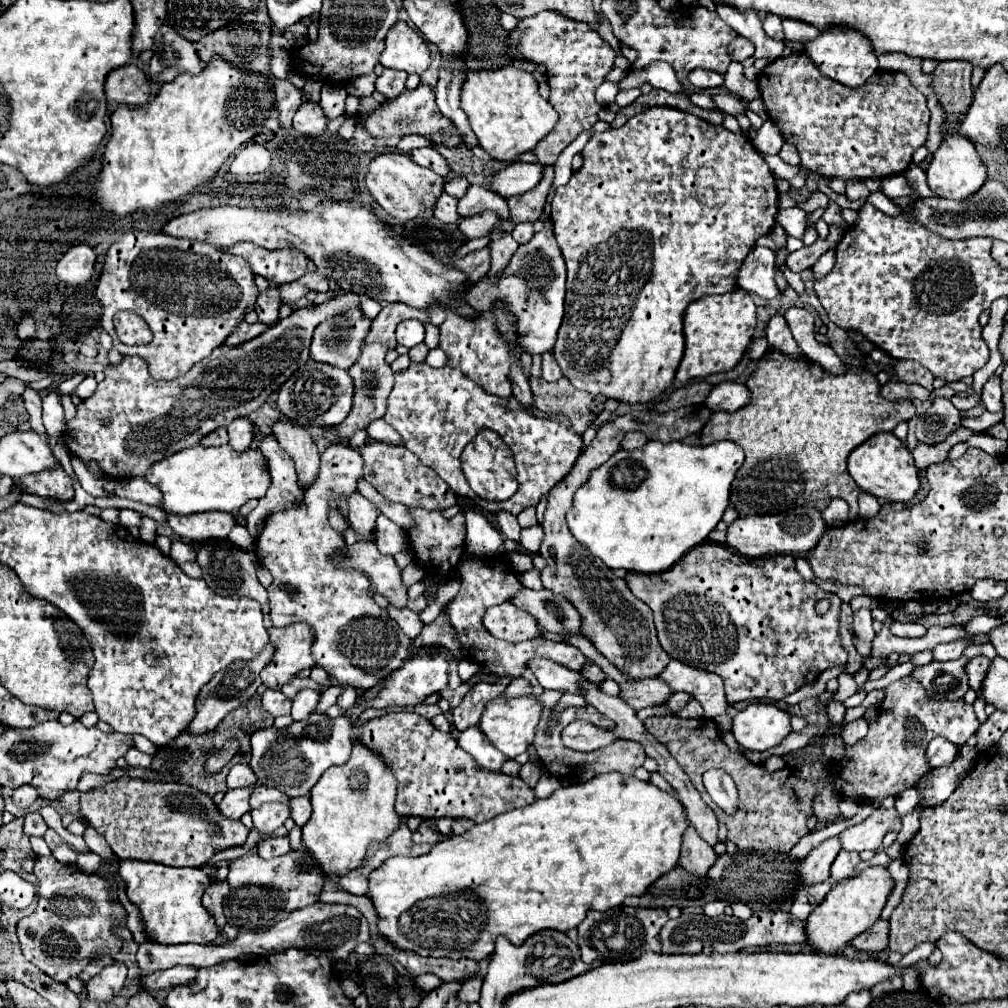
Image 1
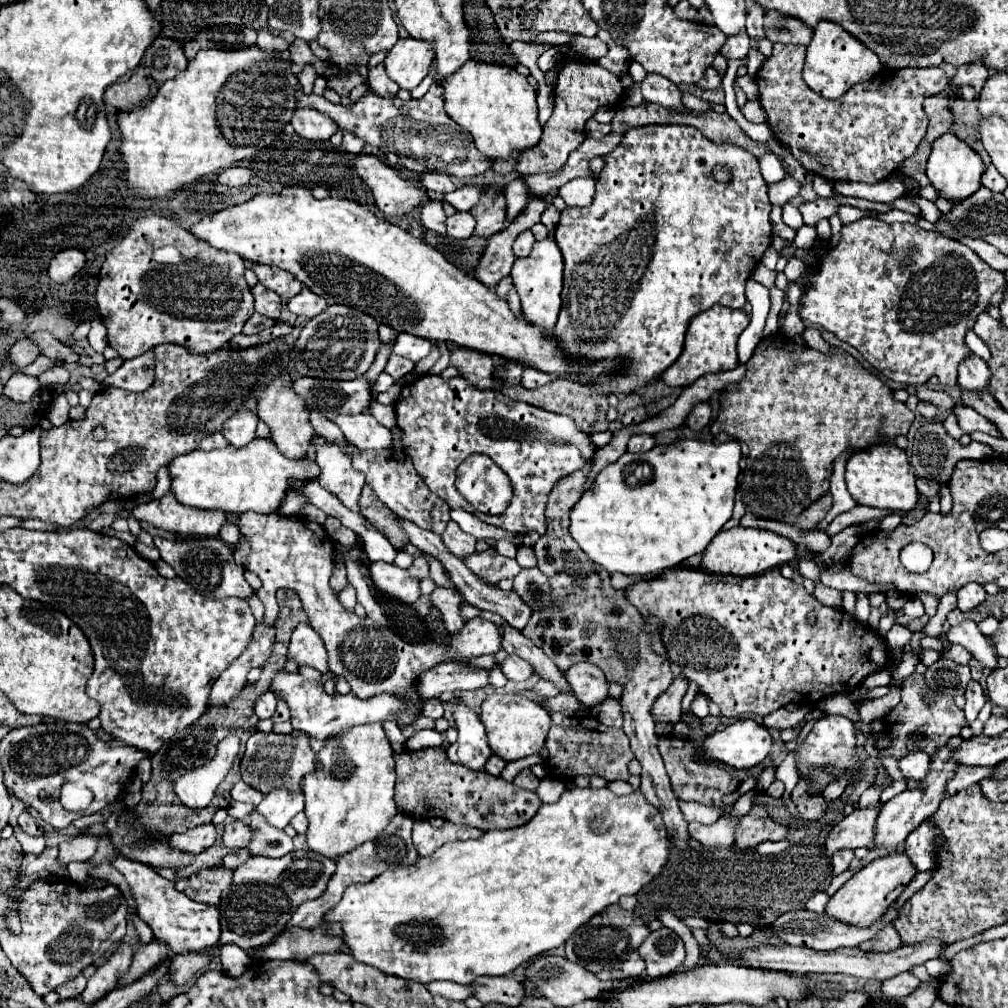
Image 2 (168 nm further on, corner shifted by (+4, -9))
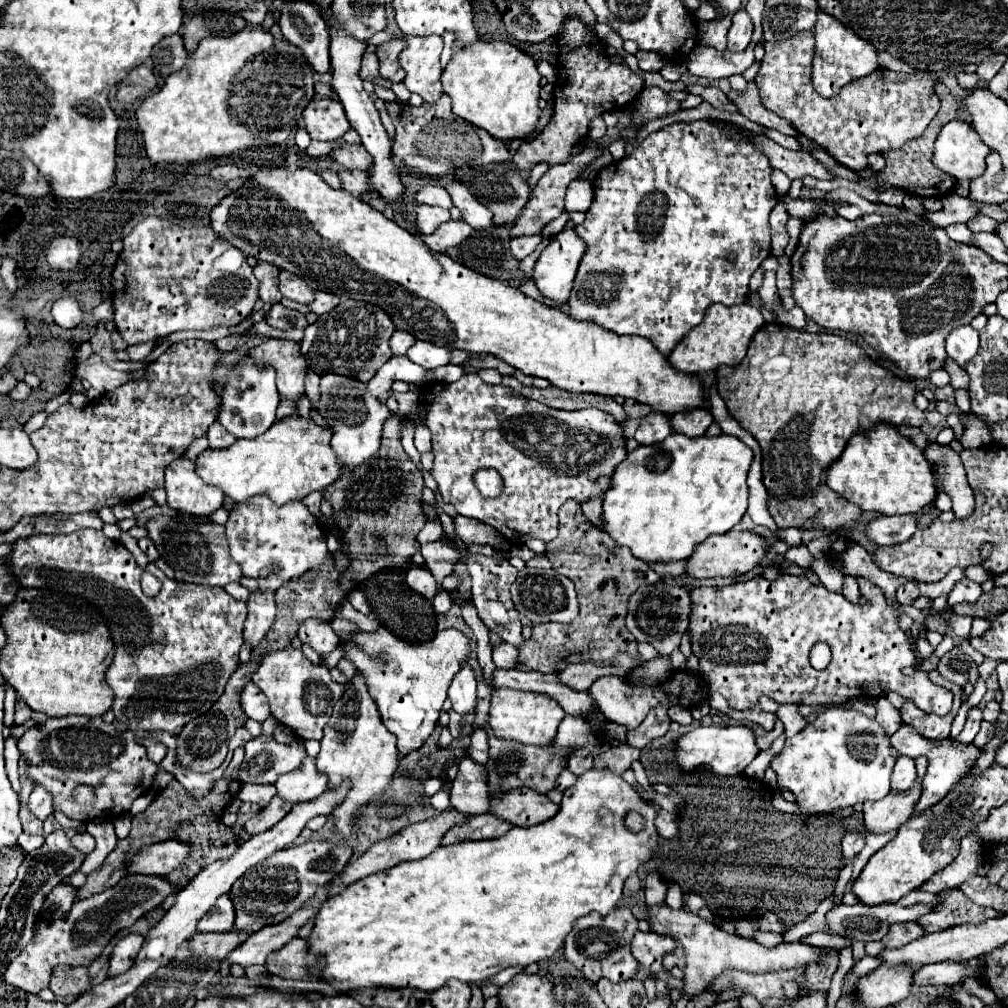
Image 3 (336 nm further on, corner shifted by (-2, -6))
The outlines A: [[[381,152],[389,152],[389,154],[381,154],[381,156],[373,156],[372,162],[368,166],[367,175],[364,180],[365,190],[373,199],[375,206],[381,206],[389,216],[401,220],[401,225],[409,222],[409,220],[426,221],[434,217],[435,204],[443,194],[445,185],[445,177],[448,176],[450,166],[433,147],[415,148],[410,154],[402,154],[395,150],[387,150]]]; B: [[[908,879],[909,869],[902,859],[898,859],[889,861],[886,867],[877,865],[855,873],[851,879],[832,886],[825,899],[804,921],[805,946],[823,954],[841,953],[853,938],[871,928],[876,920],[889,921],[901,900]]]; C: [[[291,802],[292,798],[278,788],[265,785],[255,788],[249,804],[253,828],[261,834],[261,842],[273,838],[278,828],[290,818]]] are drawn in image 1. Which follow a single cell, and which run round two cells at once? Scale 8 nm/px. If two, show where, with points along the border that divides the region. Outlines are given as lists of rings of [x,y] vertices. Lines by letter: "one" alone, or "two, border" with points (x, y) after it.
A: two, border (410, 154), (410, 157), (416, 163), (433, 169), (444, 177)
B: two, border (887, 866), (893, 886), (880, 911), (880, 918)
C: two, border (289, 807), (283, 803), (265, 802), (251, 809)

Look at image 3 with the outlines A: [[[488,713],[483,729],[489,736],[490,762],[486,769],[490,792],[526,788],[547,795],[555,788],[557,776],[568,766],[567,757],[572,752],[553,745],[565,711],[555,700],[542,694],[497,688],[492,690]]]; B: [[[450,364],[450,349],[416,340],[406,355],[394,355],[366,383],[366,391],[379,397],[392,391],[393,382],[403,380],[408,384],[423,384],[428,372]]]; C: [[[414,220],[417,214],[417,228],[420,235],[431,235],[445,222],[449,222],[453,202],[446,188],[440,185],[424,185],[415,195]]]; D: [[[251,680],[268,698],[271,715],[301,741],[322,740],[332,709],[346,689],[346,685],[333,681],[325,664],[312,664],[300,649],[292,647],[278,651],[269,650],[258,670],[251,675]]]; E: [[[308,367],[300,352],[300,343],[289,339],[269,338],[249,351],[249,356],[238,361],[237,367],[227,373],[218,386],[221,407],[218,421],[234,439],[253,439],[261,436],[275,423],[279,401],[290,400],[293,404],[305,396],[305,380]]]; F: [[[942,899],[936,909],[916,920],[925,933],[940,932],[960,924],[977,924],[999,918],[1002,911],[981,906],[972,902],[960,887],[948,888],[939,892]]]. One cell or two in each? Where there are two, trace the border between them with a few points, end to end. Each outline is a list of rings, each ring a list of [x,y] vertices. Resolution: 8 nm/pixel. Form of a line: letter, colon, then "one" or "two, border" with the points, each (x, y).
A: two, border (487, 722), (489, 729), (496, 737), (512, 739), (530, 745), (552, 745)
B: two, border (405, 355), (417, 363), (429, 371)
C: two, border (415, 204), (424, 203), (449, 209)
D: one
E: two, border (247, 356), (258, 367), (263, 369), (269, 366), (271, 368), (280, 399)
F: one

